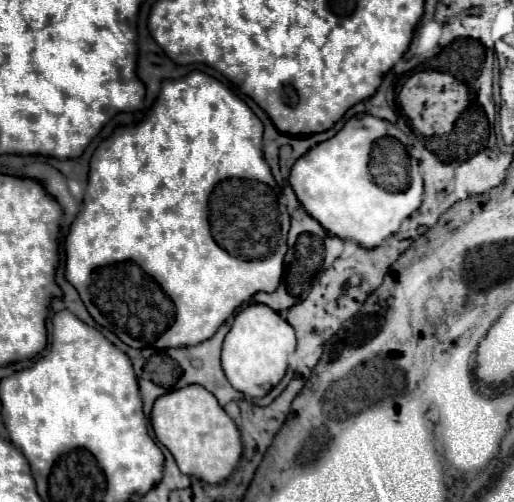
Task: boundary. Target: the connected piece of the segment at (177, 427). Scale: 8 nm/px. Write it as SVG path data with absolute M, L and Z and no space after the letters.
M189 385L159 397L151 411L151 423L155 437L173 453L181 473L219 483L231 475L241 459L243 445L233 419L223 411L215 395L201 385Z

